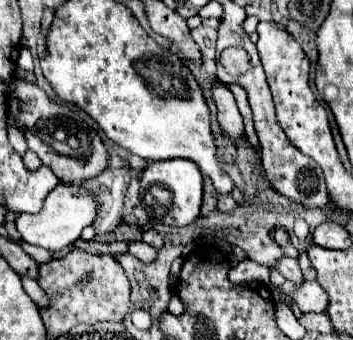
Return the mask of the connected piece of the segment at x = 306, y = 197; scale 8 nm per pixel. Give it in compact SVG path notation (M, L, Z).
M219 67L219 79L223 83L239 83L245 87L245 91L249 93L249 103L253 109L253 121L255 121L255 131L261 143L261 155L263 155L263 171L267 175L267 179L271 181L271 185L281 193L291 197L297 203L303 203L309 209L321 209L321 211L331 211L329 207L329 195L325 189L325 177L321 167L307 155L303 155L289 139L287 135L281 131L277 119L275 119L275 107L273 107L273 97L269 91L269 85L265 81L265 75L261 77L251 77L247 73L243 75L229 75L223 67Z

